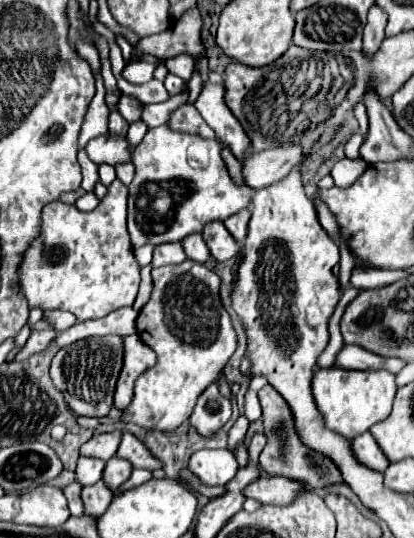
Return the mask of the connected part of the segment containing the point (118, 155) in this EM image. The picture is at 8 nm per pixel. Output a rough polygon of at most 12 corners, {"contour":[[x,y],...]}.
{"contour":[[95,137],[85,147],[93,163],[131,161],[125,137]]}

